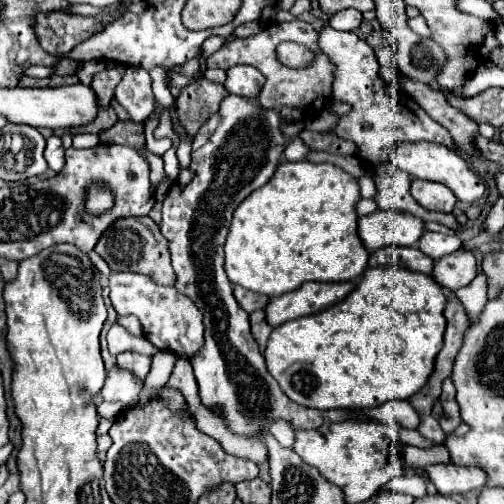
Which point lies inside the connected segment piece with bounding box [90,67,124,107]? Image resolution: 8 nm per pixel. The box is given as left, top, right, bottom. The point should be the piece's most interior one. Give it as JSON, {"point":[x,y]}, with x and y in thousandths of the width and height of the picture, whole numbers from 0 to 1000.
{"point":[206,165]}

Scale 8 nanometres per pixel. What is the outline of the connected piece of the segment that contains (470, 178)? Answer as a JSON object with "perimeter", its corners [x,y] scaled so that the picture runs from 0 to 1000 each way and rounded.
{"perimeter":[[[794,284],[782,304],[778,304],[778,323],[786,331],[794,331],[798,339],[806,339],[813,351],[841,351],[849,359],[865,359],[865,363],[877,363],[885,367],[909,399],[917,403],[948,403],[956,391],[960,391],[960,363],[956,355],[925,327],[925,319],[917,315],[917,308],[869,288],[869,284]]]}

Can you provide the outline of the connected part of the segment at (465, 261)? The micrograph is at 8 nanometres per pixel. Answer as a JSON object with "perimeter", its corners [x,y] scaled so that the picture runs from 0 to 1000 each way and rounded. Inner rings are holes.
{"perimeter":[[[909,494],[893,506],[881,506],[877,514],[865,514],[861,522],[865,522],[865,530],[857,534],[857,550],[865,550],[873,569],[881,569],[889,577],[905,577],[905,573],[929,565],[948,542],[944,514],[925,494]]]}

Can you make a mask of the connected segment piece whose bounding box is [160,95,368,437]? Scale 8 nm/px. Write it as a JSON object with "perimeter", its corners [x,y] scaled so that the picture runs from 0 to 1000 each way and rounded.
{"perimeter":[[[452,188],[440,208],[437,208],[440,240],[429,256],[429,264],[417,272],[417,280],[397,292],[393,300],[381,304],[381,323],[373,335],[357,339],[353,355],[337,367],[333,391],[321,411],[321,442],[317,458],[333,474],[333,490],[341,502],[341,530],[349,538],[349,573],[377,589],[393,613],[405,625],[405,645],[409,645],[409,665],[405,665],[405,688],[393,704],[381,708],[381,728],[385,744],[397,768],[397,792],[409,808],[437,808],[437,827],[448,835],[452,851],[468,863],[484,867],[516,867],[528,847],[548,839],[552,831],[563,831],[579,843],[583,855],[615,855],[627,851],[643,839],[671,839],[688,831],[722,831],[730,827],[718,815],[635,815],[635,812],[615,812],[603,804],[587,804],[579,792],[563,784],[548,752],[532,740],[532,728],[524,720],[520,700],[512,696],[512,681],[504,677],[496,661],[496,641],[492,641],[492,621],[468,601],[460,585],[460,562],[452,558],[444,542],[444,478],[448,462],[456,450],[456,435],[464,415],[472,411],[476,399],[484,399],[500,379],[516,375],[536,359],[544,347],[544,335],[560,312],[563,300],[563,268],[556,264],[556,228],[548,220],[520,216],[504,200]]]}

